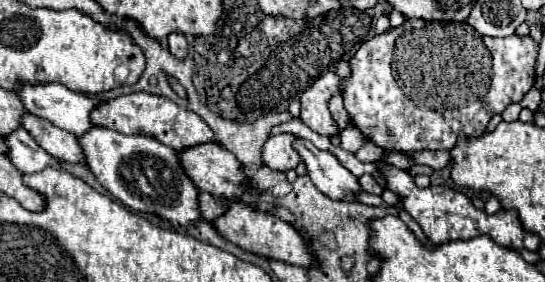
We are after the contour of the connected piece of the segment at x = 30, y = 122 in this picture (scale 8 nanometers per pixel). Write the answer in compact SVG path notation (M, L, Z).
M24 113L20 119L20 125L34 137L34 141L52 157L78 163L84 161L82 147L78 145L78 139L72 133L66 133L64 129L58 129L54 123L34 117L32 113Z

